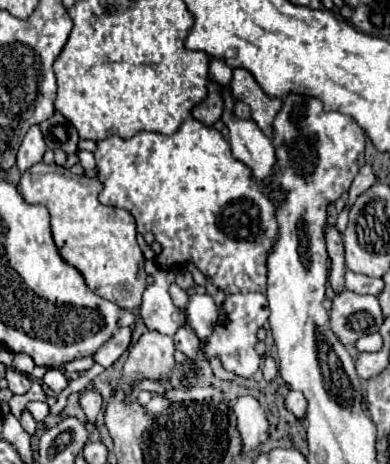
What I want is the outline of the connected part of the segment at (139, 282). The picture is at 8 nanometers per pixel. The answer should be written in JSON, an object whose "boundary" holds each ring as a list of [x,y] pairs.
{"boundary":[[[35,164],[19,182],[19,190],[29,204],[43,204],[51,212],[53,240],[71,266],[75,266],[87,286],[101,298],[115,302],[125,310],[141,306],[141,294],[147,288],[143,270],[143,252],[137,244],[137,228],[133,216],[127,210],[103,206],[97,196],[103,190],[97,178],[71,174],[67,168],[57,164]]]}

